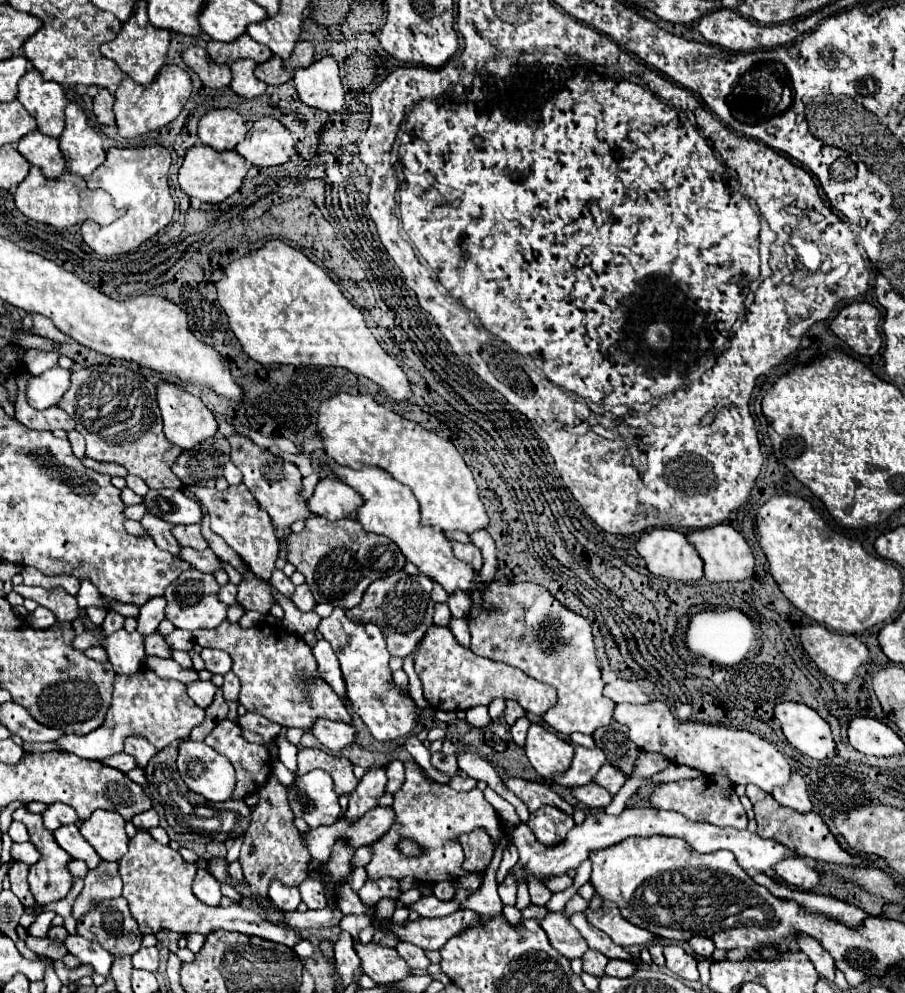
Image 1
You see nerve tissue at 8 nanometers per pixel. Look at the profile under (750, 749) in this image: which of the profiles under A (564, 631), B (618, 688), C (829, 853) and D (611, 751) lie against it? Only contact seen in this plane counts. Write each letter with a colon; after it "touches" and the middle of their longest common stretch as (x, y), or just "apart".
A: touches (612, 711)
B: touches (631, 703)
C: touches (759, 787)
D: touches (627, 733)

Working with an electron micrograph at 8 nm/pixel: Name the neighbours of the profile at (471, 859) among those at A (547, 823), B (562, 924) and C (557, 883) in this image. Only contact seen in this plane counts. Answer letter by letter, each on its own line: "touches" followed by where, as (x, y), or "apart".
A: apart
B: apart
C: apart

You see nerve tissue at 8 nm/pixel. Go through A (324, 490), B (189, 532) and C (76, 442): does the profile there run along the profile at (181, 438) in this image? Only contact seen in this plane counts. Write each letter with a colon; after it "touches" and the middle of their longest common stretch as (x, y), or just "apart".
A: apart
B: apart
C: apart

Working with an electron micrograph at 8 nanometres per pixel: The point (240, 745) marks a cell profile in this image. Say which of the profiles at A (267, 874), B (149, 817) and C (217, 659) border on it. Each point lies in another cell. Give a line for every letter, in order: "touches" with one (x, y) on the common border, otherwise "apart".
A: touches (263, 784)
B: apart
C: apart

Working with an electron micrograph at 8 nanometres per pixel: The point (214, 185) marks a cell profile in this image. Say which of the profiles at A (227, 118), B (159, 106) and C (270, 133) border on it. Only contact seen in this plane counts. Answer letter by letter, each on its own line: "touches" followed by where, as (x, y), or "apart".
A: touches (214, 148)
B: apart
C: touches (242, 156)

